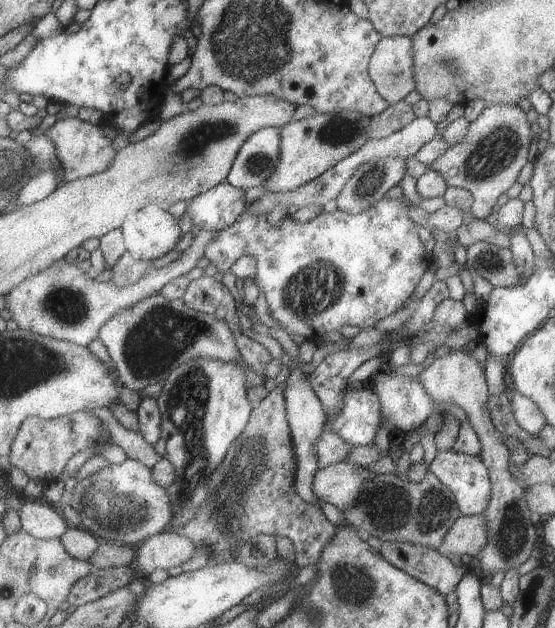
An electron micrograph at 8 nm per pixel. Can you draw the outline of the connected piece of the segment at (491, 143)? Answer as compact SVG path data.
M524 105L487 106L477 120L470 122L467 136L431 161L429 170L441 174L448 187L468 190L474 196L470 212L477 218L485 218L491 214L499 196L517 182L521 168L529 160L533 136Z

